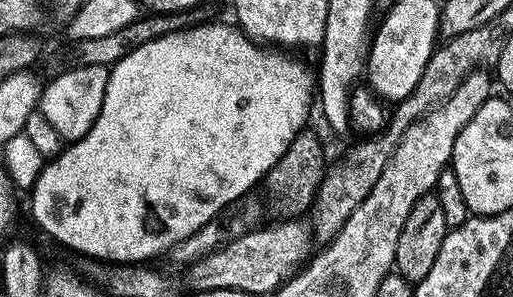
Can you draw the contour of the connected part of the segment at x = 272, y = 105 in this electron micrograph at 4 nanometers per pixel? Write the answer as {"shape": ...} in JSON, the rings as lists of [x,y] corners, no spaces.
{"shape":[[[217,22],[202,23],[192,28],[186,28],[180,32],[170,32],[164,38],[156,38],[152,42],[144,42],[144,46],[140,46],[136,50],[132,50],[132,54],[128,54],[118,64],[110,68],[110,77],[108,78],[108,90],[106,91],[106,101],[100,110],[100,114],[96,118],[96,122],[92,126],[92,130],[88,130],[88,134],[81,136],[79,140],[67,143],[59,156],[53,157],[49,162],[43,163],[42,173],[40,178],[34,184],[30,196],[30,212],[34,215],[34,220],[55,240],[58,244],[63,244],[66,248],[71,248],[74,252],[83,252],[86,256],[95,256],[98,260],[106,260],[102,262],[112,262],[108,260],[119,260],[118,264],[122,266],[138,266],[143,262],[150,262],[153,256],[169,253],[170,247],[176,242],[180,242],[184,238],[188,238],[188,234],[192,234],[196,230],[200,230],[200,226],[204,226],[208,221],[213,220],[215,216],[219,215],[223,210],[229,209],[230,205],[235,200],[247,195],[251,191],[250,188],[254,183],[261,181],[266,175],[269,168],[277,162],[282,155],[285,154],[286,148],[293,141],[295,135],[307,127],[306,122],[306,107],[309,106],[310,100],[312,104],[312,97],[316,92],[316,76],[313,71],[310,72],[298,60],[293,60],[293,55],[287,54],[282,50],[275,50],[270,46],[263,46],[261,43],[255,42],[242,31],[241,28],[230,24],[216,24]]]}

